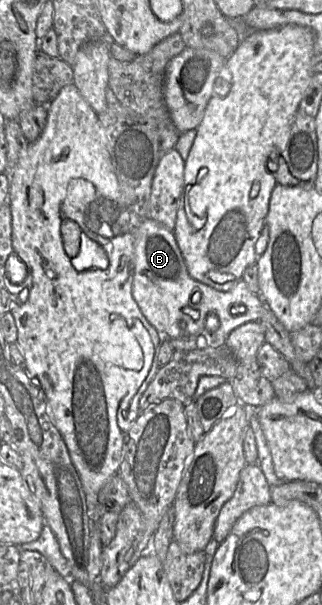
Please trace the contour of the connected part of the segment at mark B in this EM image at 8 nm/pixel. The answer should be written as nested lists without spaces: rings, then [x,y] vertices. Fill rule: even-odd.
[[[149,216],[142,219],[134,243],[132,296],[147,321],[157,330],[160,340],[161,334],[167,339],[203,336],[207,339],[204,344],[216,348],[234,329],[250,321],[260,321],[267,306],[260,295],[250,291],[243,279],[226,292],[194,280],[188,273],[174,232]],[[185,307],[196,310],[199,318],[194,320],[185,313]],[[209,314],[215,314],[220,321],[215,332],[205,328]]]

